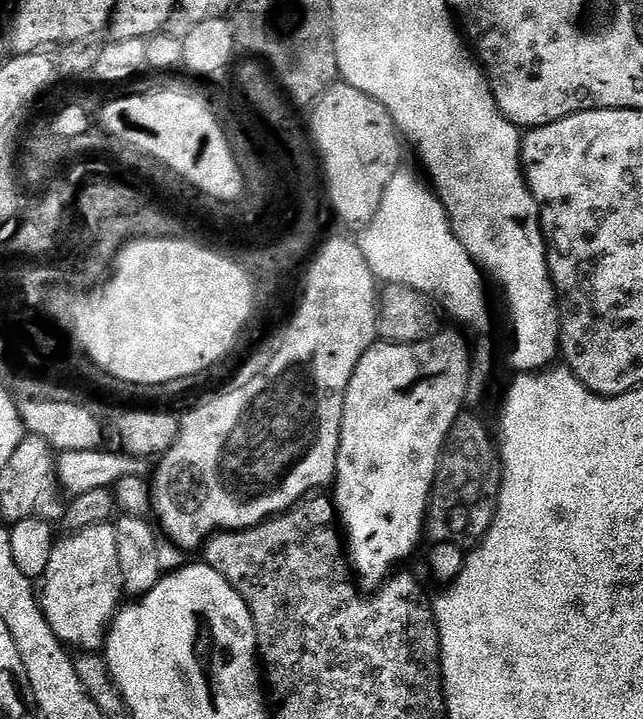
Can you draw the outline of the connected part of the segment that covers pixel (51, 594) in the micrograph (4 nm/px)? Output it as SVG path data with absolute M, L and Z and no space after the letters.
M105 522L65 535L64 540L59 539L53 545L47 569L42 577L44 586L40 588L40 601L48 625L62 644L73 649L80 648L82 652L96 652L104 646L107 631L121 603L120 596L123 597L124 594L115 530L115 525Z

